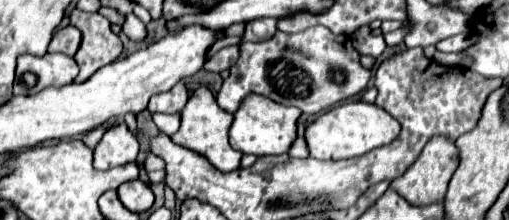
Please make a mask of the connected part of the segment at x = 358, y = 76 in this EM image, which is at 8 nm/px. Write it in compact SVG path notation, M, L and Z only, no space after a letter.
M323 26L307 28L299 34L275 32L269 40L241 44L241 56L231 68L231 76L223 82L217 104L235 114L243 98L253 92L285 106L297 106L305 114L319 114L365 90L370 78L371 71L361 65L352 41L331 34Z

